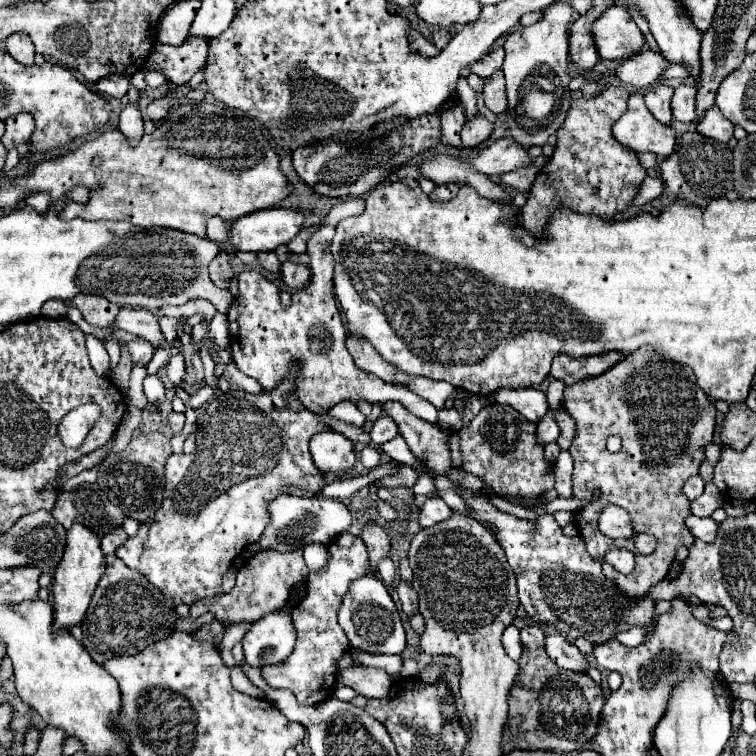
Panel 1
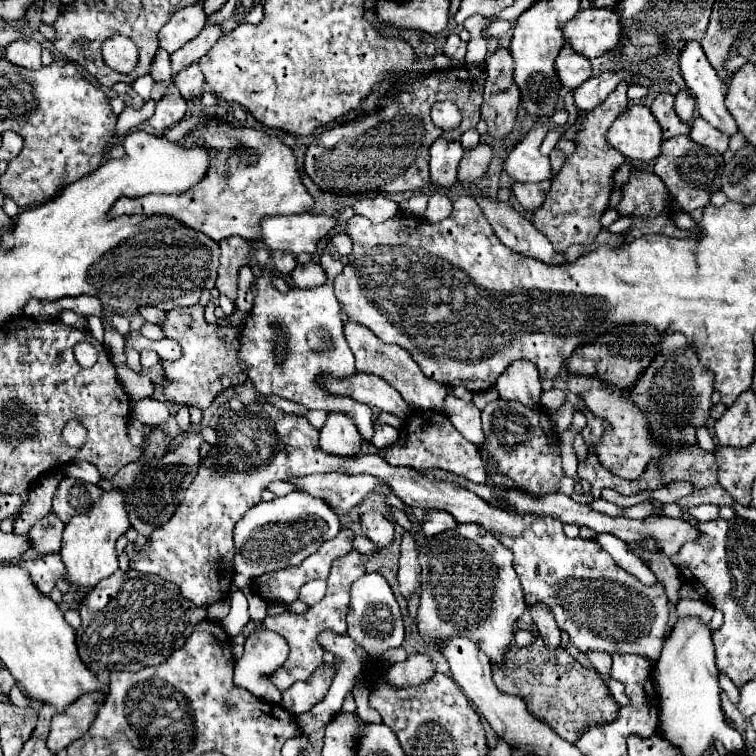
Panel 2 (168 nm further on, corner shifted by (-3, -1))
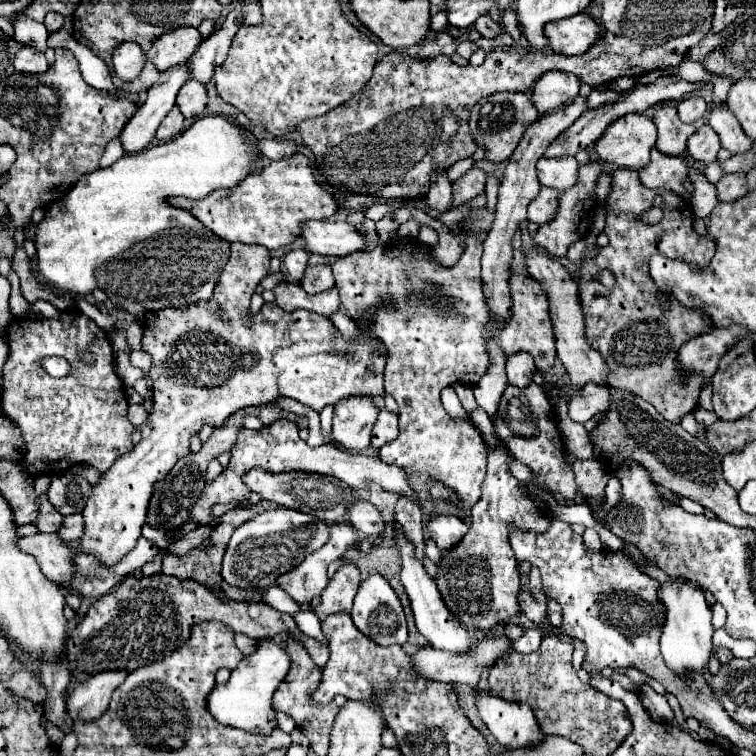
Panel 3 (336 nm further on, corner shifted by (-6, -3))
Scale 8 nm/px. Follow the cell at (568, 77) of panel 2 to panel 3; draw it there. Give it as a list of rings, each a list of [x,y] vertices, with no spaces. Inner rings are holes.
[[[550,71],[538,79],[538,83],[532,89],[530,101],[534,103],[536,111],[544,115],[546,111],[562,107],[568,99],[574,99],[578,95],[580,83],[576,75],[562,73],[562,71]]]

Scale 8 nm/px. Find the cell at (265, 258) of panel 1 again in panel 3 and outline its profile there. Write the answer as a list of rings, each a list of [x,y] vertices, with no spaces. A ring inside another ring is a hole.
[[[296,249],[296,251],[290,251],[286,257],[284,257],[284,267],[288,271],[288,277],[292,281],[300,281],[304,277],[304,271],[308,267],[308,257],[310,253],[304,251],[304,249]]]

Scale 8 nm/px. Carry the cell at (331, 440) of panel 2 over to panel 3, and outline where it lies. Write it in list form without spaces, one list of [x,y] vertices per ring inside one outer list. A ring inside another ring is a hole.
[[[356,395],[354,399],[342,399],[334,405],[332,437],[346,451],[362,451],[370,445],[370,433],[378,419],[380,407],[370,397]]]

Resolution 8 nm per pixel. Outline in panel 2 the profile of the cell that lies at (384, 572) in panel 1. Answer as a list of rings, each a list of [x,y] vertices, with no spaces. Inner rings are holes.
[[[356,535],[353,540],[353,549],[357,549],[359,553],[367,555],[375,555],[377,547],[366,537]]]

